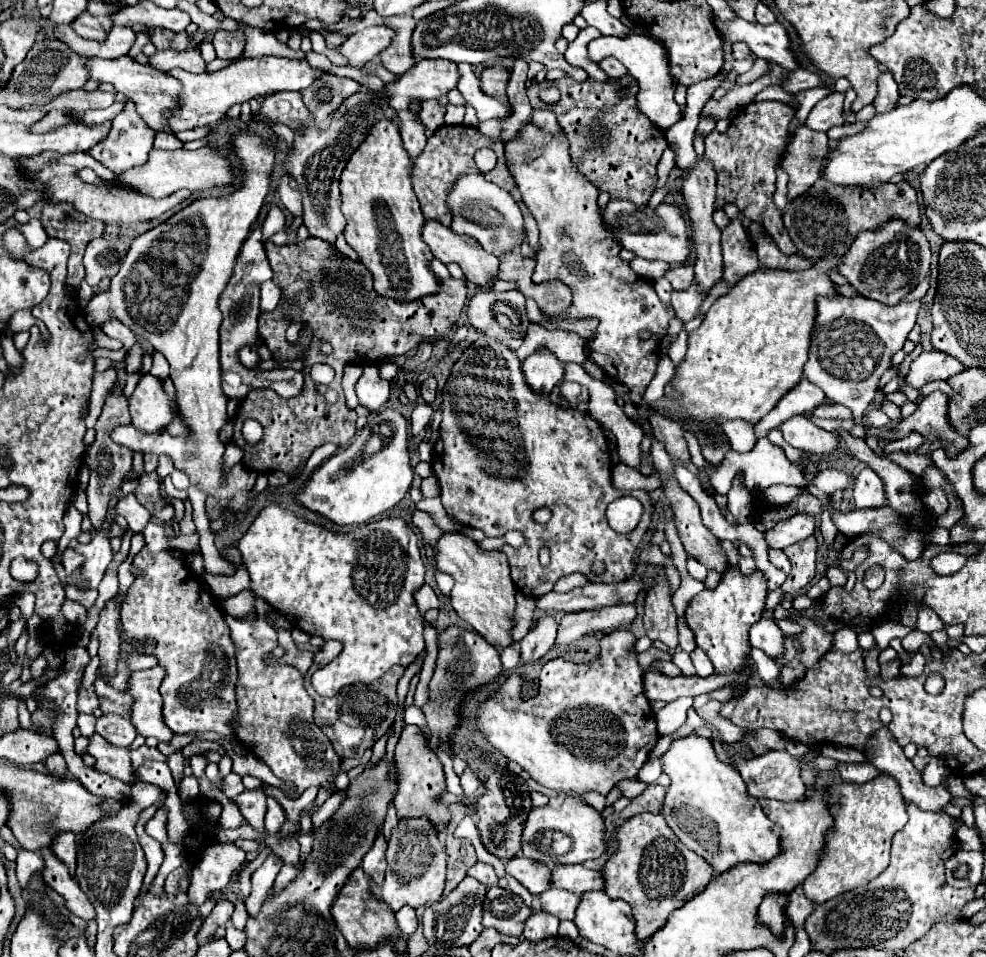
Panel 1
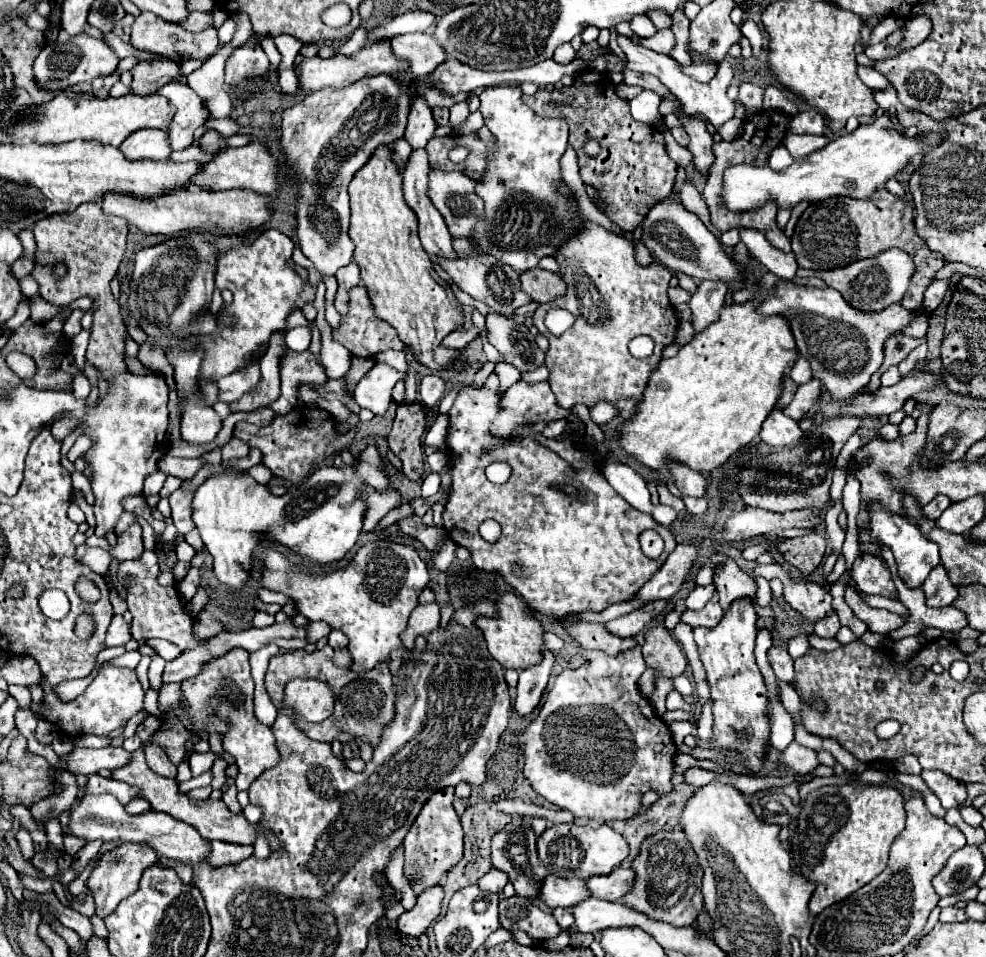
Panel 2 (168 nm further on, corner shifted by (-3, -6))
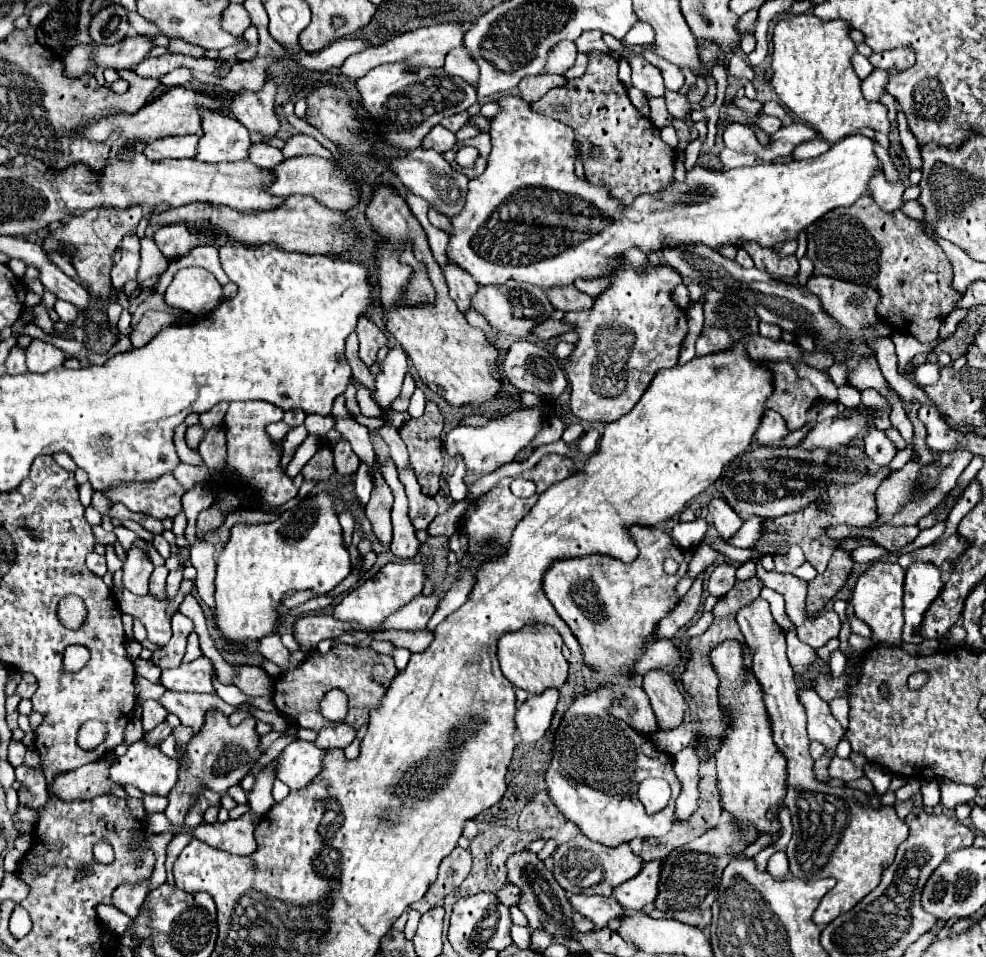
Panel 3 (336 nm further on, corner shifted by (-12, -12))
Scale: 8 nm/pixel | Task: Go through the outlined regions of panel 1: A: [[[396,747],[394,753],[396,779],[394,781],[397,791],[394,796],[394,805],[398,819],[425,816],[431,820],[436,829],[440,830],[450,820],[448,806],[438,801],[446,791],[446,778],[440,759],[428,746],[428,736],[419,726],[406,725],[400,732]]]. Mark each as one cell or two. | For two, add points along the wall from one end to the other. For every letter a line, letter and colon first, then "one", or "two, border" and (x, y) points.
A: one

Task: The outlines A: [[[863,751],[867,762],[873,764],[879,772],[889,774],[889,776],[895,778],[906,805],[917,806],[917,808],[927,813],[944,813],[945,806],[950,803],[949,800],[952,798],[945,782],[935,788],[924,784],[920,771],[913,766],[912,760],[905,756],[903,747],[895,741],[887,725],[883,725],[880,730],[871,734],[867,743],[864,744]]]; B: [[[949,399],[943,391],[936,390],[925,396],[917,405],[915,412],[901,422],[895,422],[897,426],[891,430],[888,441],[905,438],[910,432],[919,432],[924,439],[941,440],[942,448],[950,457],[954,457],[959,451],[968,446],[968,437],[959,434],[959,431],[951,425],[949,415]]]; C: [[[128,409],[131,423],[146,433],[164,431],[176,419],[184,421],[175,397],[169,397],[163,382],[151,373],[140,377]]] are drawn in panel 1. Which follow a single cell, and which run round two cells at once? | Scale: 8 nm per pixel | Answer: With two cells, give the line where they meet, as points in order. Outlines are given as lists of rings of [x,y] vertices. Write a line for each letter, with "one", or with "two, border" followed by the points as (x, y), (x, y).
A: one
B: one
C: one

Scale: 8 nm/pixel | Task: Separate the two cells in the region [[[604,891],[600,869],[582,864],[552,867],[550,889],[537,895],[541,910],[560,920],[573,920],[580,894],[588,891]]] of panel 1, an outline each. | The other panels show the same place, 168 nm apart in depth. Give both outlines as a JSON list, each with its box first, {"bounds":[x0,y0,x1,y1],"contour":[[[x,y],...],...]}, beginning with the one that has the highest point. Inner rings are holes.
[{"bounds":[550,864,604,895],"contour":[[[582,864],[552,867],[550,889],[568,890],[580,895],[588,891],[604,891],[600,869],[587,868]]]},{"bounds":[537,889,580,920],"contour":[[[547,889],[537,895],[541,902],[541,910],[553,914],[560,920],[573,920],[580,895],[573,894],[568,890]]]}]

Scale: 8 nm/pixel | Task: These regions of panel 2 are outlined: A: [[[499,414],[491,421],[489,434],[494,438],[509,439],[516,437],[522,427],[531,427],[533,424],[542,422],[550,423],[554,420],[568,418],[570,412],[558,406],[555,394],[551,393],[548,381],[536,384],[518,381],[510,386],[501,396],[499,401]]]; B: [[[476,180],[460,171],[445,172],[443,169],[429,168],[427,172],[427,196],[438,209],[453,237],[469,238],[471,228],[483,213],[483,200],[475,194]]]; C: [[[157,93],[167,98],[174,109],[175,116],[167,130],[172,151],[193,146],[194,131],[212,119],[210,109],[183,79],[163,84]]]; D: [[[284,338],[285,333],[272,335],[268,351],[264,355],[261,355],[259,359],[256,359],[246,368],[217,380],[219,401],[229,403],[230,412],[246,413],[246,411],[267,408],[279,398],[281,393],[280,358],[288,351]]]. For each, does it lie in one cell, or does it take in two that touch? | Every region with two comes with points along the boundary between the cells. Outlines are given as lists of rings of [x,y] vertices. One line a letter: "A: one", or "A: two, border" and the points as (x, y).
A: one
B: one
C: one
D: two, border (259, 359), (257, 383), (229, 403)

